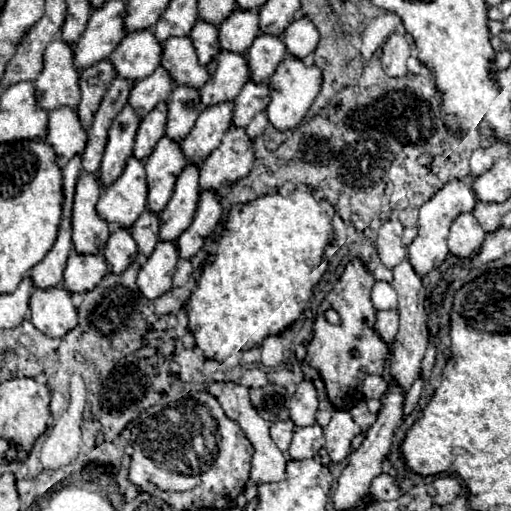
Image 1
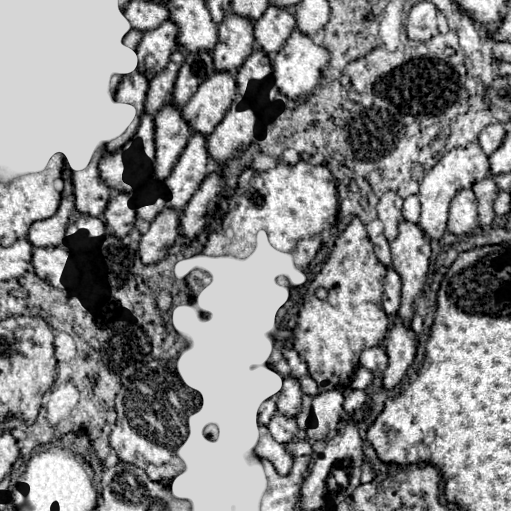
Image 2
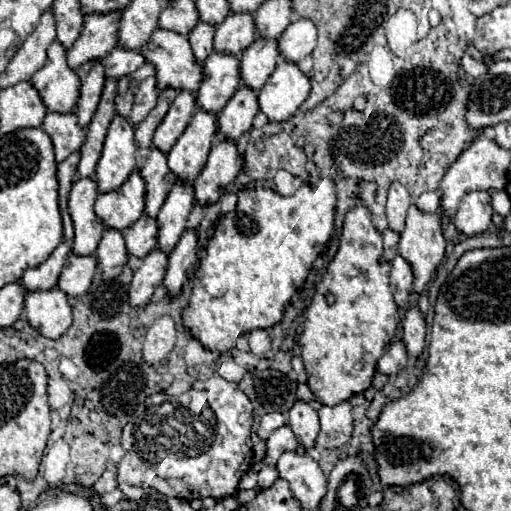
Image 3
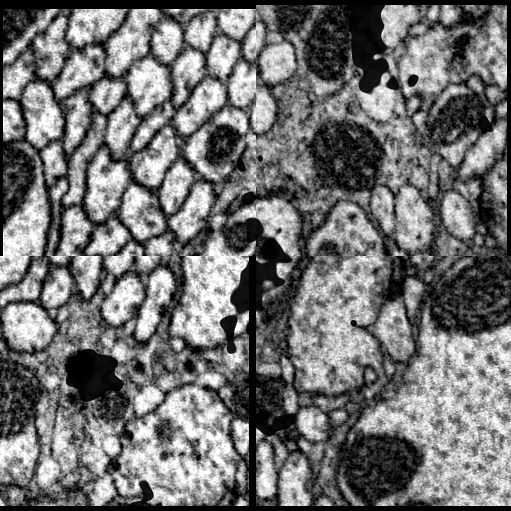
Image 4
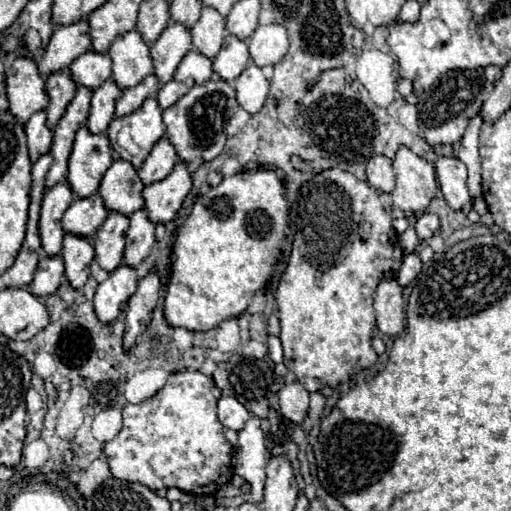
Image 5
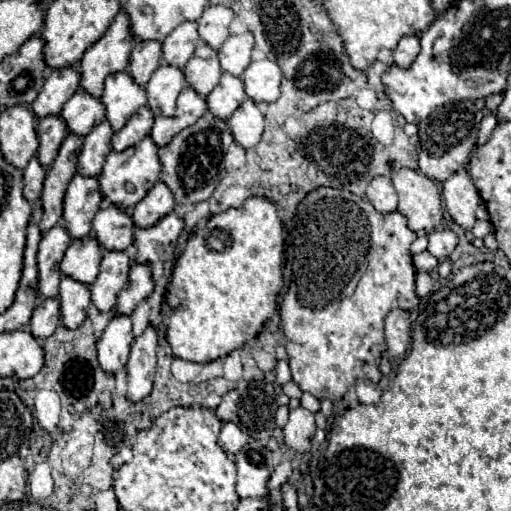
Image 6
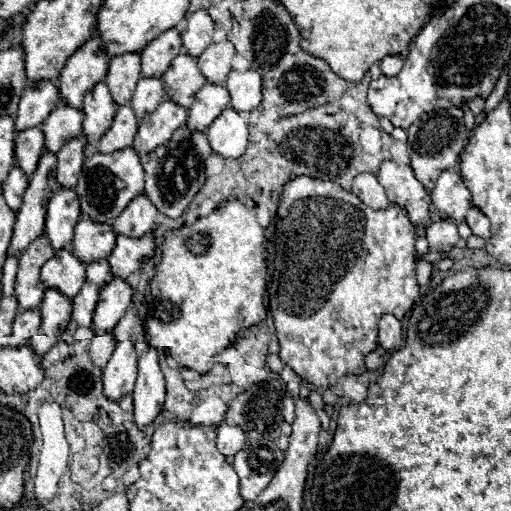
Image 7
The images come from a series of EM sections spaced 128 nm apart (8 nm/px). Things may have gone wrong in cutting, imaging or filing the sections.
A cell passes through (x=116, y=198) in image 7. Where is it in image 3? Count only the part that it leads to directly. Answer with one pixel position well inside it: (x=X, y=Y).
(x=180, y=114)

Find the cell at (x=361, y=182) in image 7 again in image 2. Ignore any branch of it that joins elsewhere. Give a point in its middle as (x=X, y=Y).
(x=390, y=206)

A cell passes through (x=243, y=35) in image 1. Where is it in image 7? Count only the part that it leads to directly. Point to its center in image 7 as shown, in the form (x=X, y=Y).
(x=183, y=81)

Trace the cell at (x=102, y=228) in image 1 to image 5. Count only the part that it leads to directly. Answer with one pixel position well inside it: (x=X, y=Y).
(x=57, y=199)

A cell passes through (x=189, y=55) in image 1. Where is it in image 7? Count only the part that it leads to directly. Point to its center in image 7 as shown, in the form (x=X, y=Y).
(x=100, y=109)

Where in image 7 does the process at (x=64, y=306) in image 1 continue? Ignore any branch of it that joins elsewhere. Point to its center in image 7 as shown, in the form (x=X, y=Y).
(x=17, y=371)

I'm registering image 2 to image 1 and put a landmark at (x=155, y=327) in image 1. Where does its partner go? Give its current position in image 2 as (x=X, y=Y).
(x=165, y=280)

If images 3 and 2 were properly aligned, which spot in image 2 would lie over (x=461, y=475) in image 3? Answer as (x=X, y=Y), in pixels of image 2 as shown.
(x=439, y=473)

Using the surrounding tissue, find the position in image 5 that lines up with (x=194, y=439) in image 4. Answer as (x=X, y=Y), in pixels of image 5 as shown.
(x=191, y=417)

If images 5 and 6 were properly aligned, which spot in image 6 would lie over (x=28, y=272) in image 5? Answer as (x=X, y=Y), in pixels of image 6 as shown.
(x=35, y=302)

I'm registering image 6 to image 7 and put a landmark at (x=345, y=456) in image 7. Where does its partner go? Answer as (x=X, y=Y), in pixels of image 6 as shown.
(x=336, y=454)

